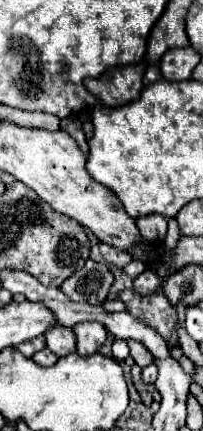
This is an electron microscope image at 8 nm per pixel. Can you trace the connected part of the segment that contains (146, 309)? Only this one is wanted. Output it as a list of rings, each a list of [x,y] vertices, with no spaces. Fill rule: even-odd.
[[[123,290],[117,294],[117,298],[127,306],[127,312],[135,320],[149,324],[149,328],[153,328],[161,338],[165,338],[169,348],[179,346],[177,310],[175,306],[171,306],[171,302],[165,298],[163,292],[155,292],[151,296],[139,296],[133,290]]]

